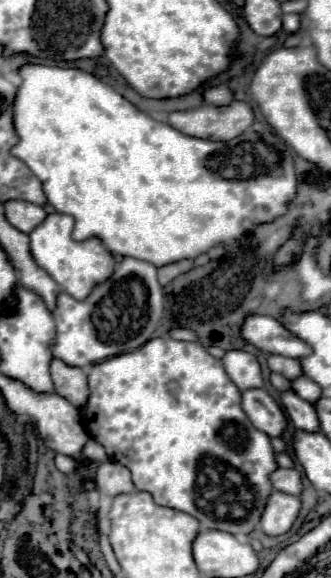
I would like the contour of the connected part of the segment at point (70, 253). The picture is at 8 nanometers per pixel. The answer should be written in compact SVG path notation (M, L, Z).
M49 214L31 234L31 254L35 258L35 262L67 292L71 294L73 298L77 300L83 300L87 298L87 294L91 294L91 290L99 284L99 282L105 282L109 276L111 276L111 270L115 270L115 258L113 254L103 246L103 242L99 238L87 238L83 242L75 242L71 238L71 232L73 232L73 218L67 216L67 214Z

